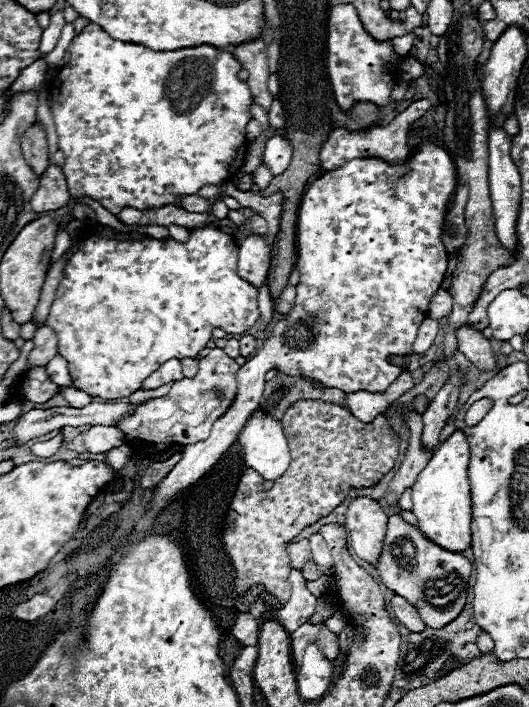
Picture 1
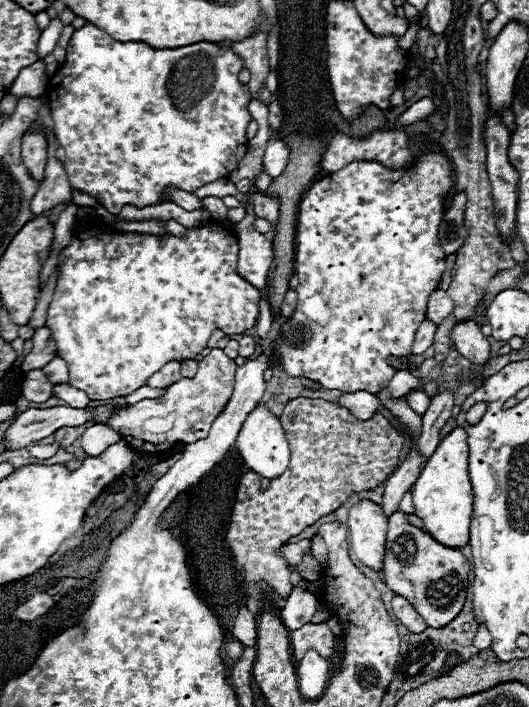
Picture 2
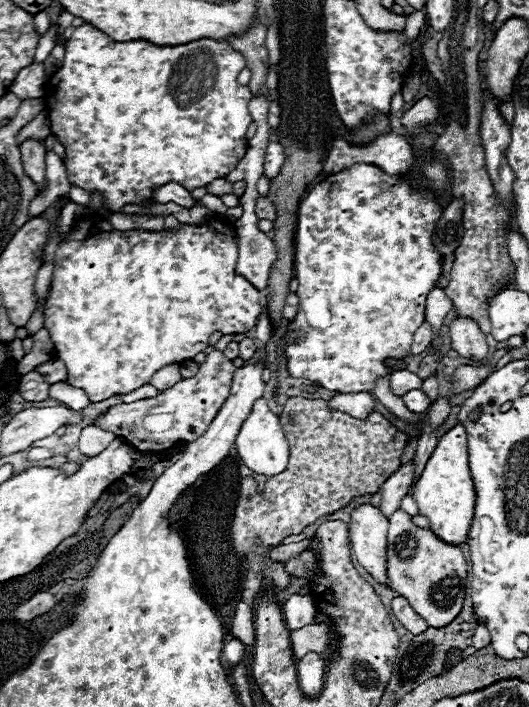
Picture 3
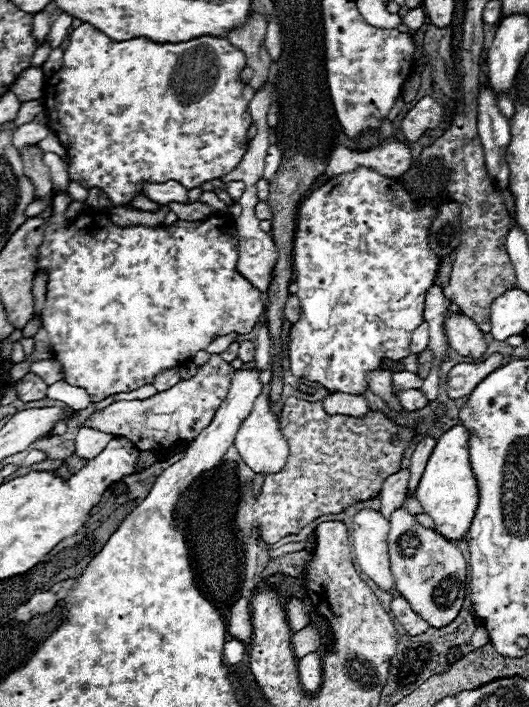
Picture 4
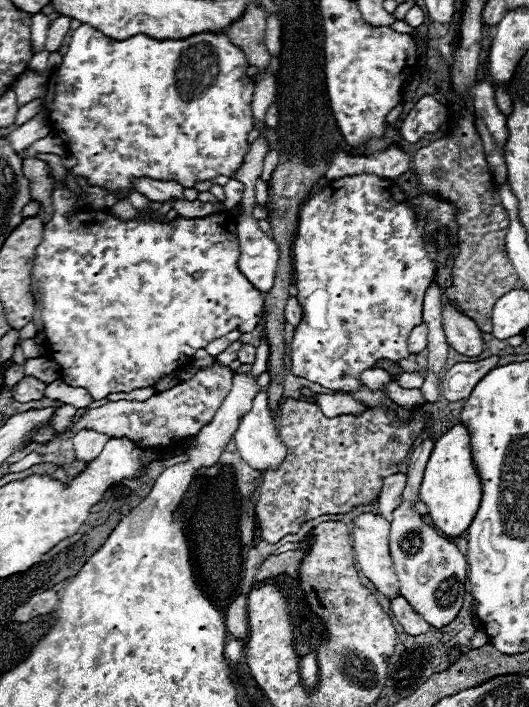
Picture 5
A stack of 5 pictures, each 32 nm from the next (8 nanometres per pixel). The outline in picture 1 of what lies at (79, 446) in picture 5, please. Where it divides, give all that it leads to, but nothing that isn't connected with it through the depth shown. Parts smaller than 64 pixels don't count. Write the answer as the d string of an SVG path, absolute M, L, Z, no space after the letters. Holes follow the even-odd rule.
M92 426L84 438L84 446L92 454L108 452L110 448L120 446L124 442L126 442L124 432L120 428L114 428L114 426Z

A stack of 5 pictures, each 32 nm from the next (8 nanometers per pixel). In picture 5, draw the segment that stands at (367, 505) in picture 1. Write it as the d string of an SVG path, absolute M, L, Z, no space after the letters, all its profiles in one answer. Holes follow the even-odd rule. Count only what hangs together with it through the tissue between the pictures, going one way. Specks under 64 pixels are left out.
M364 512L356 516L354 528L350 532L352 544L354 544L354 558L360 568L360 572L388 598L396 598L400 594L398 590L398 578L392 568L392 558L390 558L390 548L388 548L388 532L390 532L390 522L384 520L380 514L374 512Z

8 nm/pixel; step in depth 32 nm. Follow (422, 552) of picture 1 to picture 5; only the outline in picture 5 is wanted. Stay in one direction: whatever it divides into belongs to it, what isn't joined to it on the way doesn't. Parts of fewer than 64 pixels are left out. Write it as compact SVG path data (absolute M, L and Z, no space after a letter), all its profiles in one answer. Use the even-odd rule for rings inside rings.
M426 438L420 446L414 448L414 452L410 456L408 484L404 488L404 500L392 514L388 544L390 544L392 562L394 562L394 572L398 576L400 594L404 598L408 598L410 606L418 614L422 614L422 618L430 626L442 628L442 626L450 624L462 608L462 600L466 594L464 586L466 586L466 576L468 576L468 564L454 542L444 540L434 528L426 526L420 520L418 512L412 510L412 504L418 500L418 488L420 488L420 482L422 482L422 476L426 470L426 462L432 454L432 448L434 448L434 440Z

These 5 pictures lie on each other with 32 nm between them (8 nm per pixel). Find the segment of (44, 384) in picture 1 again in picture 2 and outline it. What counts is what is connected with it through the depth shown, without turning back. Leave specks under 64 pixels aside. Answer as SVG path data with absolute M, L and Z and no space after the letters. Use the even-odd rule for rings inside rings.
M36 368L24 374L20 390L22 390L22 396L30 402L46 402L52 396L54 384L48 382L46 374L40 368Z

